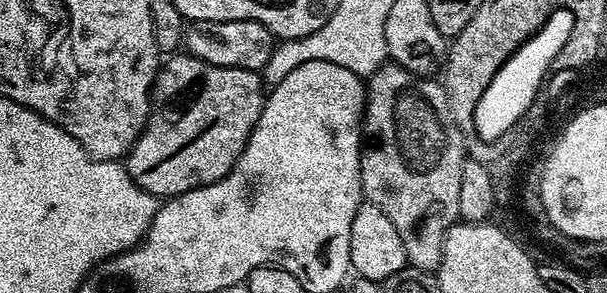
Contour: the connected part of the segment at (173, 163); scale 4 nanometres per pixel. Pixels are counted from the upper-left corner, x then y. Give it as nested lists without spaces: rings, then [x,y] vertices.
[[[190,55],[179,56],[168,56],[160,68],[151,90],[151,116],[142,135],[135,140],[131,152],[125,157],[128,175],[141,189],[158,199],[180,197],[183,193],[225,179],[243,154],[265,100],[265,85],[256,70],[217,67]]]

